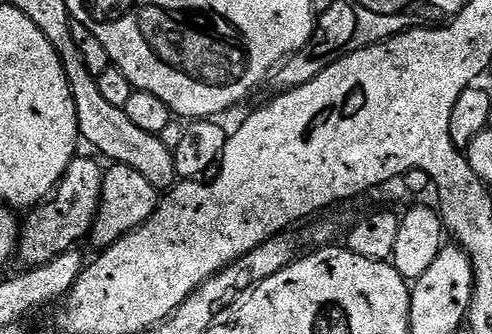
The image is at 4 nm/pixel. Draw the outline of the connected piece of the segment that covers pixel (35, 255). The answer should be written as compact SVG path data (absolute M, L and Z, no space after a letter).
M83 154L77 155L70 162L66 175L57 184L56 191L39 206L31 209L25 215L28 216L25 220L23 217L18 228L16 256L24 263L25 269L37 268L58 258L63 252L73 251L77 247L76 243L91 233L92 223L100 209L105 170L105 165L99 159L96 160Z

